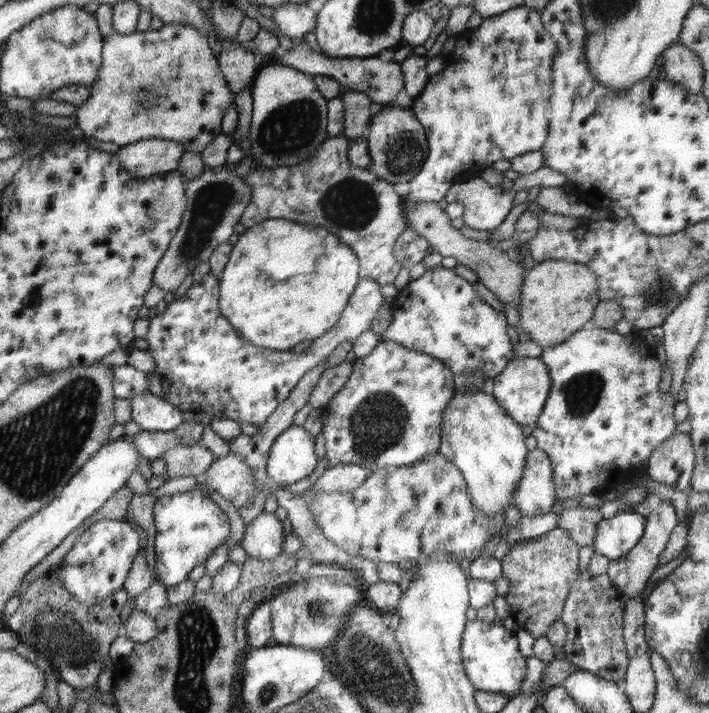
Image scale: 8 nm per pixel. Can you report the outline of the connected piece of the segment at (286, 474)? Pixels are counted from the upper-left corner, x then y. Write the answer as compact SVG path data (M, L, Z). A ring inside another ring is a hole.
M292 425L272 443L266 473L274 483L289 486L312 474L316 468L316 446L312 436Z

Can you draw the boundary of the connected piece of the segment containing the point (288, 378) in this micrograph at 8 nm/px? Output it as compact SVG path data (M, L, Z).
M207 273L196 283L192 283L186 293L168 303L162 314L156 314L149 319L148 352L156 367L152 372L161 379L164 399L179 407L182 411L204 412L211 418L230 418L234 422L250 422L260 425L266 421L280 404L291 396L291 390L299 384L308 372L323 364L344 341L354 342L360 335L372 328L372 320L376 318L380 306L385 298L382 286L372 279L362 279L352 294L350 304L344 309L335 328L319 339L314 339L307 352L296 354L294 351L269 350L249 344L240 331L228 322L227 317L220 310L219 305L219 277L214 273Z

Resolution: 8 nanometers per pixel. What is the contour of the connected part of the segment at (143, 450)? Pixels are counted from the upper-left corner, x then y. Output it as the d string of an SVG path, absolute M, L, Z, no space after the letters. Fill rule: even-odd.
M141 430L136 435L126 436L135 443L139 454L144 458L162 459L166 451L180 445L180 438L174 432L150 432Z

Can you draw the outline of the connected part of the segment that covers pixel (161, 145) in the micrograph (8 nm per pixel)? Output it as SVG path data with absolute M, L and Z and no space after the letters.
M163 139L139 141L121 147L117 152L124 170L142 178L177 170L184 153L183 144Z

